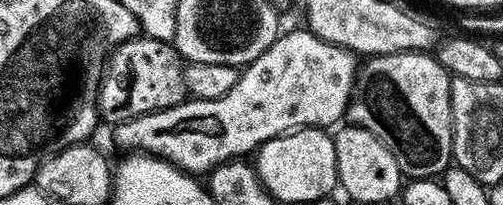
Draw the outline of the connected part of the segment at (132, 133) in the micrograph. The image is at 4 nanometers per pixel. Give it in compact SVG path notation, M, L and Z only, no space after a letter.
M309 29L294 31L291 35L286 33L262 57L241 72L239 83L226 97L220 97L219 100L191 98L179 107L157 111L133 119L130 123L117 124L113 128L114 139L126 153L153 155L156 159L179 167L187 175L206 177L223 163L253 156L262 144L278 139L281 135L289 135L292 131L301 131L307 127L330 129L333 123L341 124L341 119L345 120L350 110L354 78L358 76L359 70L360 63L353 51L325 43Z

